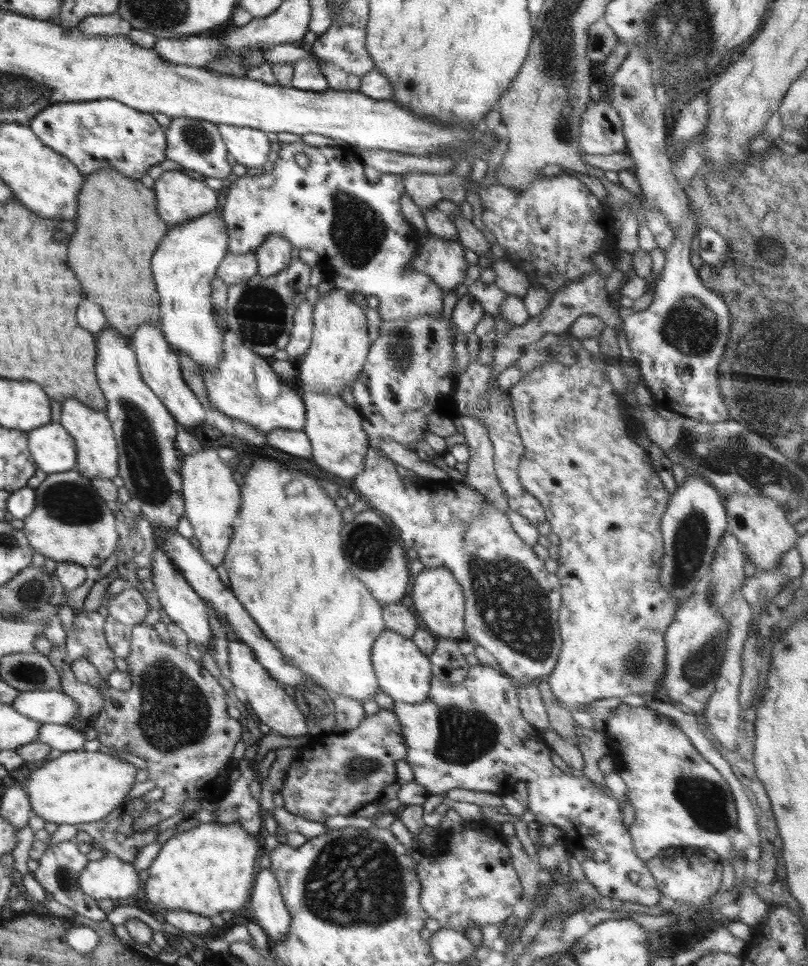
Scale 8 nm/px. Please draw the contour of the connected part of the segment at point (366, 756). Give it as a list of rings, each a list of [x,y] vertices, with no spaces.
[[[382,709],[374,715],[366,715],[353,730],[343,734],[327,733],[322,745],[302,749],[290,762],[288,774],[281,788],[284,808],[306,820],[324,823],[330,816],[355,814],[379,802],[384,788],[397,782],[396,762],[405,760],[406,748],[403,728],[392,710]]]

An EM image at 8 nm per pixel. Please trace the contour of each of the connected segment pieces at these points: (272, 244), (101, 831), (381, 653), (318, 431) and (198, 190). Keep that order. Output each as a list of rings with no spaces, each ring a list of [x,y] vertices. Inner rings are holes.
[[[270,235],[254,252],[257,258],[257,277],[272,277],[283,272],[291,260],[290,252],[294,250],[293,246],[282,235]]]
[[[130,794],[123,798],[123,801],[112,812],[103,816],[100,820],[94,822],[83,822],[82,829],[92,836],[94,845],[106,850],[108,853],[119,856],[124,861],[131,863],[135,859],[135,854],[141,851],[145,846],[155,842],[157,837],[156,829],[158,824],[150,828],[139,828],[133,830],[133,822],[145,812],[145,808],[151,802],[144,801],[144,799],[132,798]]]
[[[385,629],[374,642],[371,662],[380,692],[386,693],[394,701],[417,704],[424,702],[428,697],[431,679],[434,677],[430,658],[414,645],[413,638],[405,638],[399,633]]]
[[[302,391],[301,399],[306,407],[304,432],[311,442],[311,456],[318,470],[327,470],[343,479],[358,476],[365,467],[370,447],[362,418],[355,407],[342,400],[341,394]]]
[[[169,171],[155,180],[156,212],[169,227],[204,216],[216,209],[218,192],[181,171]]]

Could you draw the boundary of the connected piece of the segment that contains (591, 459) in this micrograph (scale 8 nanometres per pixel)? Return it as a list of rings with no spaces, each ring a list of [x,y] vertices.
[[[581,348],[576,350],[576,353],[577,362],[573,365],[561,366],[551,361],[545,362],[540,367],[532,369],[530,373],[524,374],[518,383],[509,388],[512,414],[524,445],[524,454],[518,467],[518,478],[522,486],[540,501],[545,510],[546,520],[550,523],[552,538],[559,546],[560,559],[557,561],[559,565],[555,575],[559,578],[561,586],[562,606],[558,614],[558,631],[562,639],[562,647],[556,667],[549,674],[546,682],[550,685],[554,697],[560,701],[560,705],[571,713],[575,710],[586,711],[591,703],[611,697],[623,699],[628,695],[637,695],[647,700],[661,699],[667,658],[665,633],[674,621],[680,606],[680,602],[672,598],[671,593],[659,583],[661,556],[664,552],[659,526],[671,495],[666,492],[653,468],[648,451],[635,442],[636,424],[633,421],[638,419],[633,415],[632,406],[621,400],[620,395],[614,391],[607,373],[594,365],[591,354],[587,350]]]

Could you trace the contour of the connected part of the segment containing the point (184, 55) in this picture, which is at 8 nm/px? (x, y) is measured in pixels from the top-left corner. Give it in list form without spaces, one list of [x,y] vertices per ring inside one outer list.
[[[196,34],[160,39],[154,44],[153,49],[160,58],[168,62],[204,67],[212,59],[221,59],[227,48],[217,38],[202,38]]]

